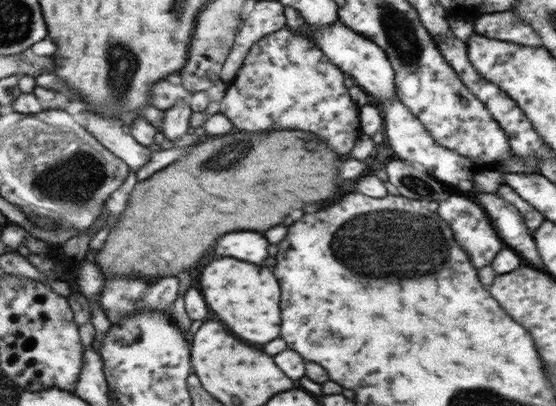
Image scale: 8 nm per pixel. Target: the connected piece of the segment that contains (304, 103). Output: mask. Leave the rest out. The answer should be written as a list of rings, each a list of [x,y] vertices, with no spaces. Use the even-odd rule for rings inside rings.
[[[285,27],[263,36],[247,50],[239,70],[236,70],[235,79],[226,84],[224,95],[219,101],[219,112],[231,121],[235,130],[303,130],[321,136],[321,140],[329,144],[329,148],[333,148],[333,152],[337,154],[347,154],[359,136],[357,106],[347,96],[341,69],[338,69],[315,43],[301,38],[301,35],[291,34],[291,30],[285,30]]]

